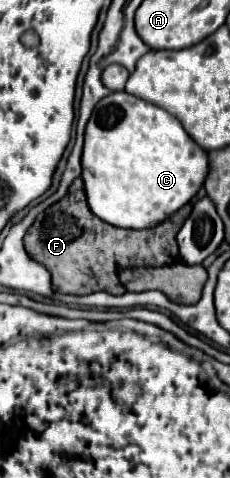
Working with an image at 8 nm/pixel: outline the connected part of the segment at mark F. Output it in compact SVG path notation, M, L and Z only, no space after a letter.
M76 178L68 194L38 214L36 222L28 228L24 236L24 248L32 260L46 266L52 276L52 290L62 294L92 294L92 292L108 292L108 294L124 294L124 286L116 276L116 268L132 268L132 266L166 266L180 260L176 234L182 228L184 220L192 212L192 204L182 206L162 224L148 230L124 230L110 226L96 218L84 194L84 184Z

